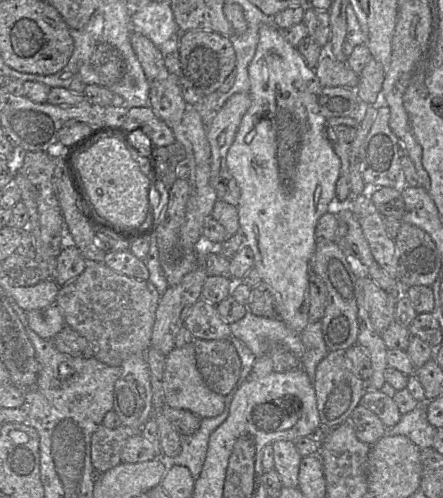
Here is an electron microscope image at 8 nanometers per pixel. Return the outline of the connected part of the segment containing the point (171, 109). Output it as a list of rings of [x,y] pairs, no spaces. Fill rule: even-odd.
[[[175,70],[163,80],[150,82],[150,107],[168,126],[180,123],[189,106],[181,95]]]

